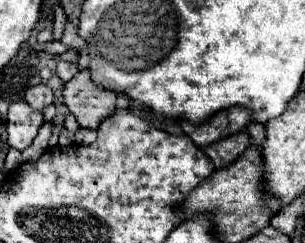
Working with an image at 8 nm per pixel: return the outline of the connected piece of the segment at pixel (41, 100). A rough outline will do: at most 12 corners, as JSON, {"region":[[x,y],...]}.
{"region":[[45,84],[31,86],[25,102],[43,110],[53,102],[53,90]]}

